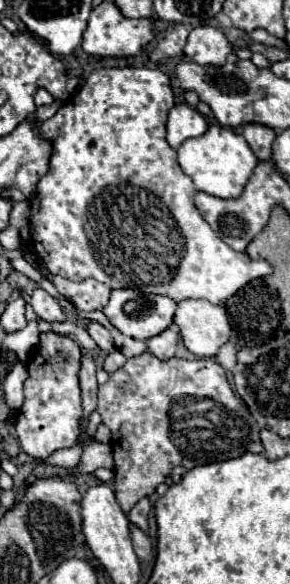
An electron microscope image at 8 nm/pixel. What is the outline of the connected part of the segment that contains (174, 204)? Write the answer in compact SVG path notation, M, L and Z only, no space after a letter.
M114 67L114 69L100 69L88 75L80 89L56 111L54 117L44 121L38 127L38 135L52 143L52 155L50 155L50 167L48 173L40 177L36 185L36 193L30 201L30 227L32 227L32 245L36 253L40 255L42 263L50 273L62 275L70 281L84 281L88 277L102 281L110 289L138 289L140 293L156 293L166 295L174 299L176 303L182 299L206 299L210 303L224 303L228 297L232 297L238 289L242 289L246 283L258 277L266 277L272 273L272 267L264 259L250 259L246 253L238 253L230 249L216 233L210 229L210 225L202 219L194 205L194 183L192 179L180 169L176 161L176 151L166 141L166 121L168 121L168 109L174 105L174 93L170 87L170 77L158 69L136 69L136 67Z

